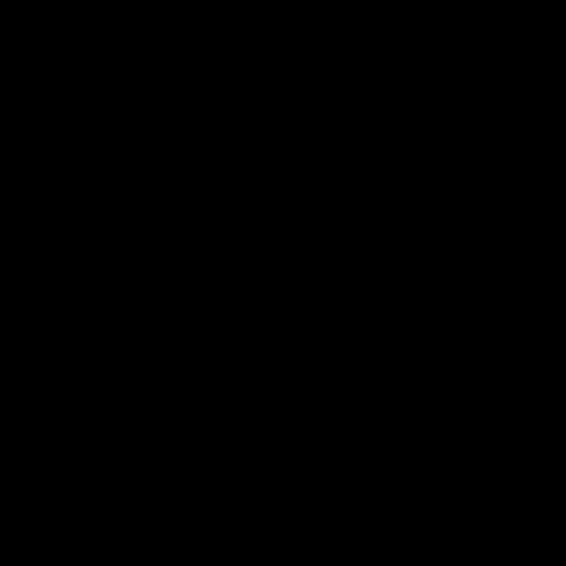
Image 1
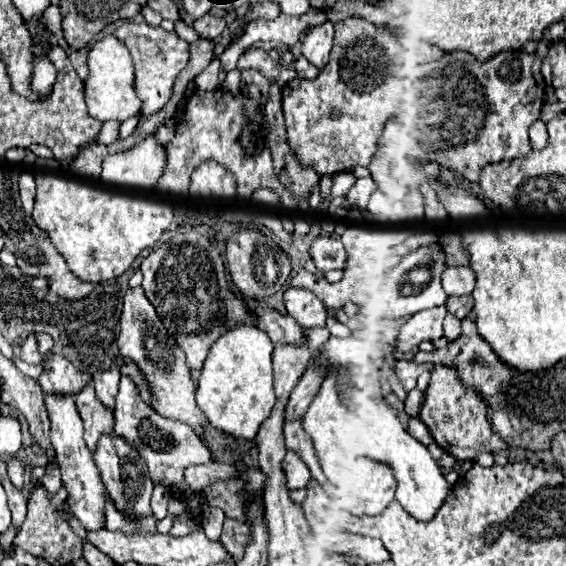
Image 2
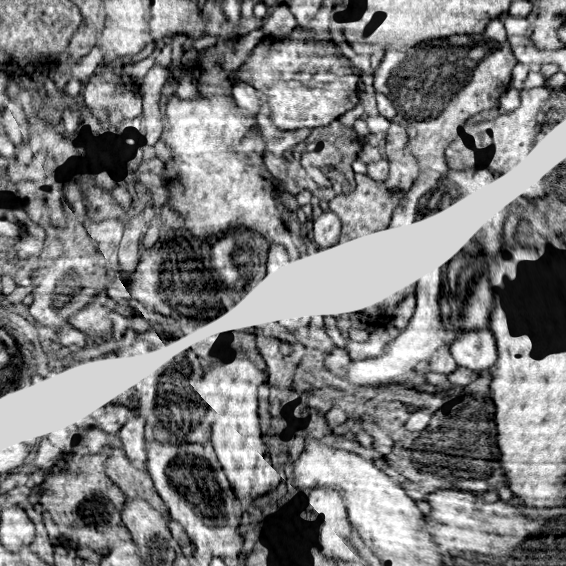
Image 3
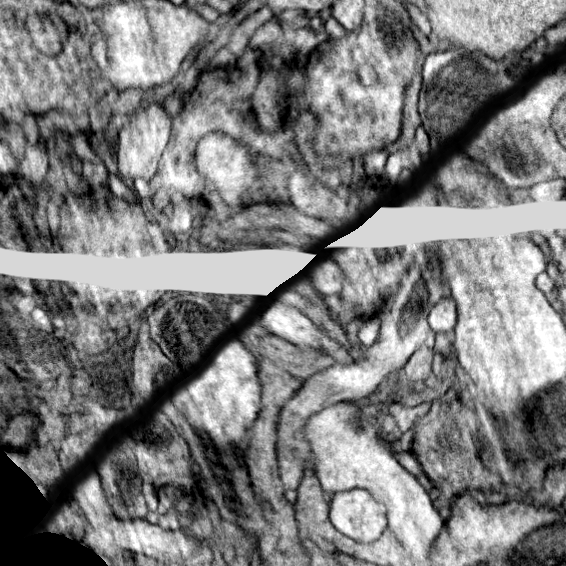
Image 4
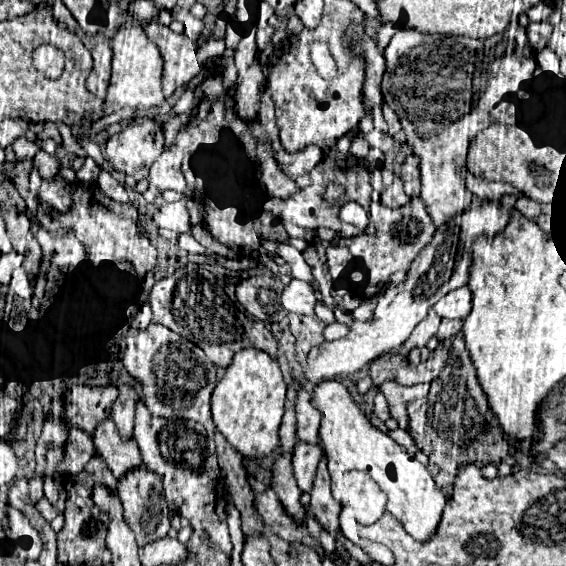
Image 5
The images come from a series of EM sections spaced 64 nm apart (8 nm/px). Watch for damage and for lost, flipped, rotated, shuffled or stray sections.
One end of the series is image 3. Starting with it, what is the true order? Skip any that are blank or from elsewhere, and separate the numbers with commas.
3, 5, 4, 2

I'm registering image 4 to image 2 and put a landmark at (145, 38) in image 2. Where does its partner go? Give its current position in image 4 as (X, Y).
(155, 10)

